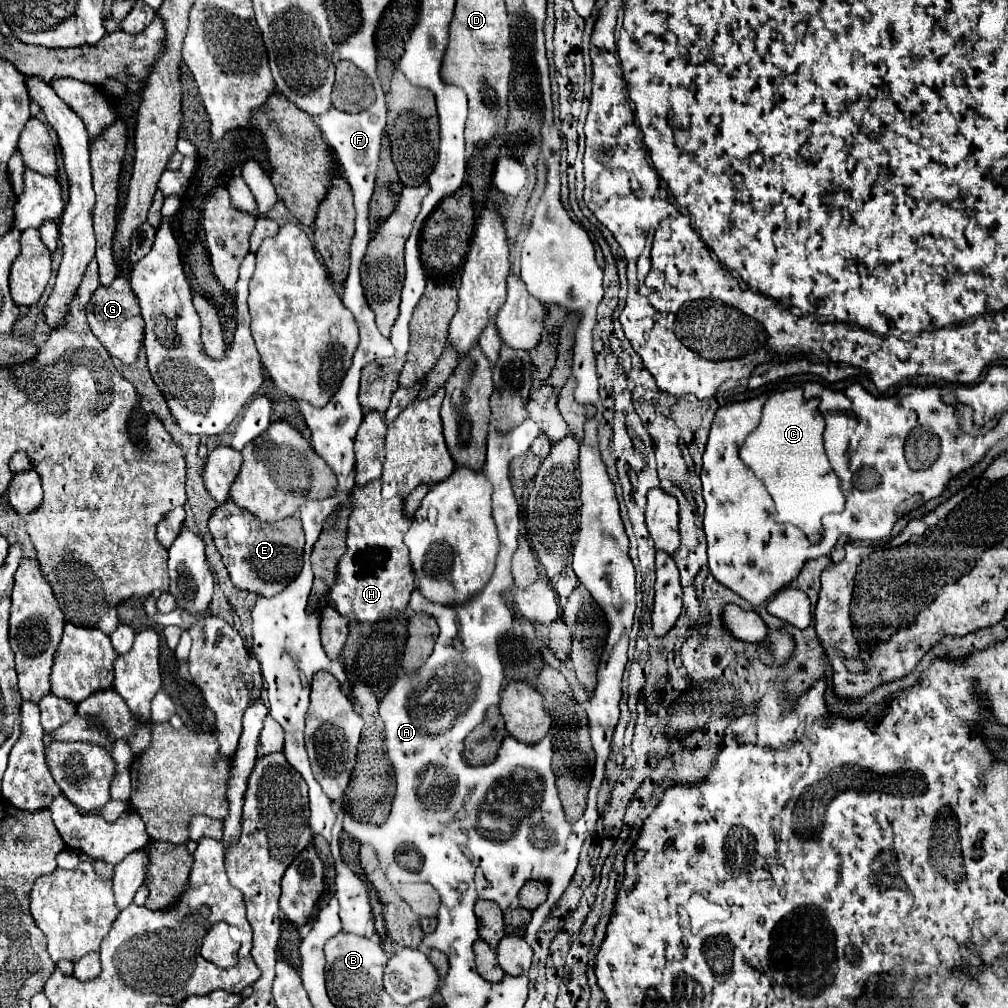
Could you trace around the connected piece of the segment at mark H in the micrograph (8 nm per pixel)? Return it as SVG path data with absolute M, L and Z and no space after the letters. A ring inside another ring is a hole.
M381 480L351 490L351 514L345 540L347 552L337 564L331 602L341 614L357 622L377 622L409 604L409 596L415 588L415 572L409 562L409 550L403 542L403 536L411 526L411 518L403 514L403 506L401 496L391 500L381 496Z

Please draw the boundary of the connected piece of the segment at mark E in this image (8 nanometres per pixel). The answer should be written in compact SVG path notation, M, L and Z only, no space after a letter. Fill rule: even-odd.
M233 500L217 506L213 518L209 520L209 530L213 534L215 546L227 566L231 580L237 588L255 592L259 596L275 596L289 582L295 580L297 568L303 568L303 546L305 536L301 528L301 520L297 516L277 520L275 524L265 524L253 518L247 510L239 508Z

